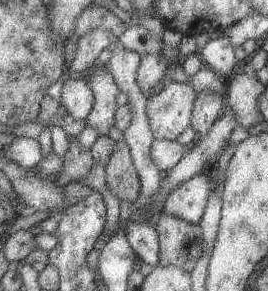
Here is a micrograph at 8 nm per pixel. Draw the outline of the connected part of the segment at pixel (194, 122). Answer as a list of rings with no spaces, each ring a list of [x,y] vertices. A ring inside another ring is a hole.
[[[208,88],[197,94],[189,121],[190,127],[195,130],[196,138],[205,136],[209,132],[224,108],[224,97],[211,92]]]

